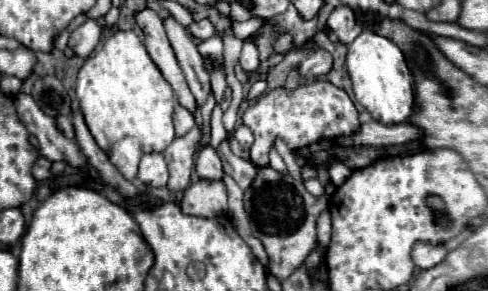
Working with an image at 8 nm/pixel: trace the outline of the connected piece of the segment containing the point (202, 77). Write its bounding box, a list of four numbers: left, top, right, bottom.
[163,16,211,106]

